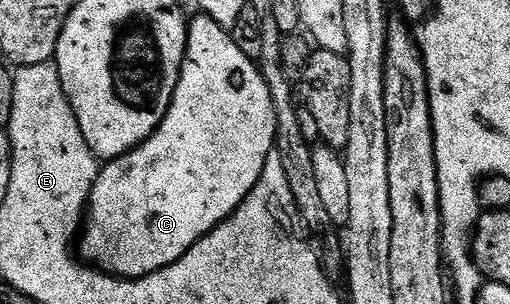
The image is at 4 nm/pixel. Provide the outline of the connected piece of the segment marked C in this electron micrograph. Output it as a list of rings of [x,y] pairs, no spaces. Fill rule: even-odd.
[[[192,16],[187,27],[187,53],[183,56],[183,70],[165,119],[155,128],[155,133],[149,140],[142,141],[136,149],[131,149],[125,155],[106,162],[100,168],[99,178],[96,179],[91,192],[91,200],[87,202],[81,236],[77,241],[78,256],[86,264],[110,273],[113,277],[124,279],[148,277],[150,273],[161,271],[181,260],[202,237],[209,235],[209,231],[216,229],[221,222],[229,219],[229,215],[233,215],[233,211],[237,211],[237,207],[241,207],[241,203],[253,191],[253,187],[257,187],[261,179],[261,171],[265,171],[265,159],[269,159],[269,155],[276,148],[273,99],[270,98],[269,87],[266,86],[265,79],[259,72],[258,64],[250,61],[241,51],[241,47],[233,43],[230,32],[224,26],[217,24],[212,17],[198,16]]]

